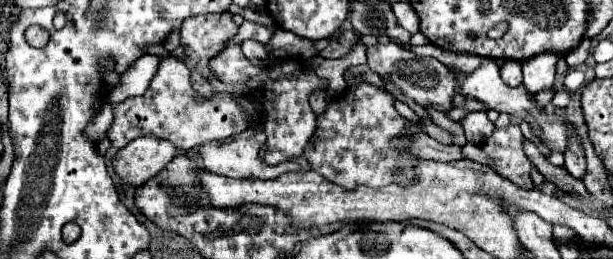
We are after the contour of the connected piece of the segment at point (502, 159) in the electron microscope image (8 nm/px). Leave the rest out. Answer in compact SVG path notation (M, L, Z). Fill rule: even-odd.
M508 125L506 129L496 129L484 143L482 149L494 159L494 171L510 179L514 185L532 189L530 171L534 165L522 151L522 133L518 125Z

